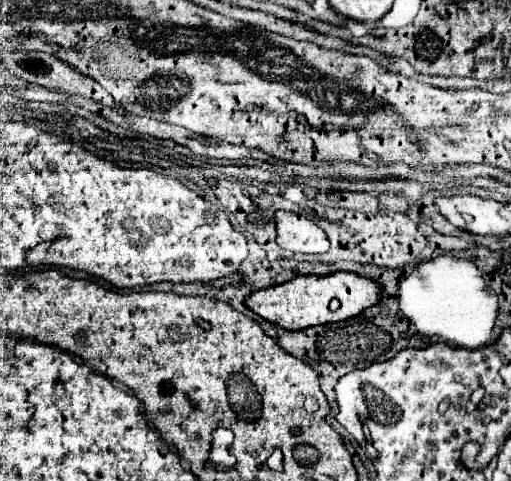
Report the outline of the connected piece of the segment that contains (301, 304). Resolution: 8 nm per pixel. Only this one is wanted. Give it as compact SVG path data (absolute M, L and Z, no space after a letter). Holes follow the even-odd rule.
M332 273L326 277L300 275L288 283L254 291L246 297L244 305L248 309L252 309L254 313L258 313L262 319L266 319L282 329L300 331L300 329L306 329L312 325L324 325L324 323L336 323L336 321L350 319L350 317L358 315L360 311L376 305L376 299L380 301L380 287L374 281L360 277L356 273ZM332 299L340 301L340 307L336 311L330 311L330 307L328 307Z

